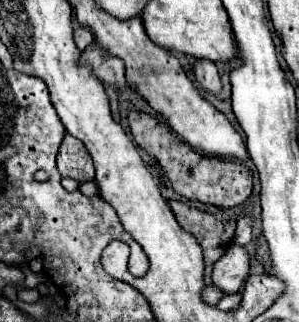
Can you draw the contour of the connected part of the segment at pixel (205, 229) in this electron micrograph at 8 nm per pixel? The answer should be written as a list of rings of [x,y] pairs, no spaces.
[[[171,201],[169,205],[171,205],[179,225],[197,237],[197,241],[203,249],[203,255],[205,255],[205,283],[213,285],[211,269],[213,269],[215,261],[221,259],[227,253],[227,249],[231,247],[231,243],[235,239],[235,221],[237,219],[233,217],[229,221],[221,221],[213,213],[193,209],[179,201]]]

